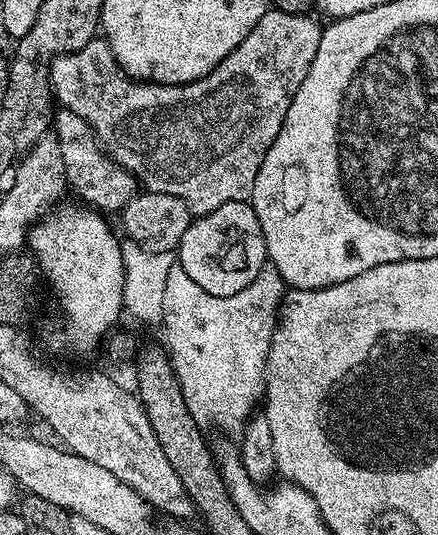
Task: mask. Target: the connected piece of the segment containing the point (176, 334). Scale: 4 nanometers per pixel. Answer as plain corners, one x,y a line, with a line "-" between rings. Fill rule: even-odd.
177,263
169,271
169,279
165,279
165,307
161,322
163,337
167,340
165,348
185,395
185,403
200,422
208,421
227,433
242,434
244,425
256,412
255,404
264,400
267,356
284,292
283,276
270,263
264,265
257,279
249,283
249,287
228,297
209,295
209,291
197,287
197,283
193,283
193,279
189,279
189,275
185,275
185,271

